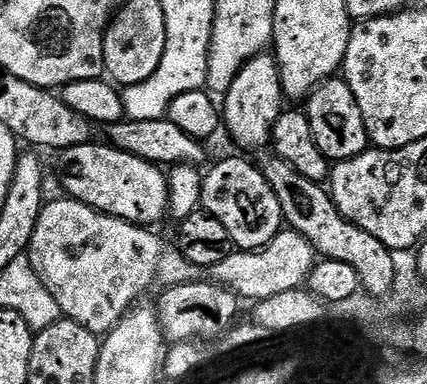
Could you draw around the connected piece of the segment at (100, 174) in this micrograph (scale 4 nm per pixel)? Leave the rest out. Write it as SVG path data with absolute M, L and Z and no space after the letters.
M92 143L89 149L84 149L81 145L70 146L72 153L64 157L64 169L68 169L68 186L63 189L63 192L69 198L76 198L110 216L131 221L136 226L155 226L155 221L160 221L163 217L165 219L169 212L168 178L165 170L159 164L152 164L142 158L132 161L135 155L129 153L124 157L127 153L124 150L114 148L111 153L108 153L112 147L108 143Z

